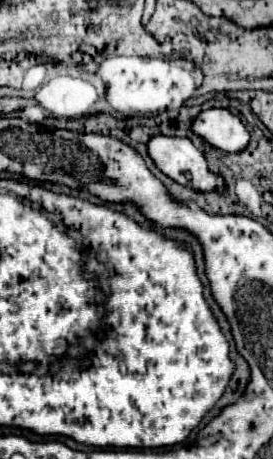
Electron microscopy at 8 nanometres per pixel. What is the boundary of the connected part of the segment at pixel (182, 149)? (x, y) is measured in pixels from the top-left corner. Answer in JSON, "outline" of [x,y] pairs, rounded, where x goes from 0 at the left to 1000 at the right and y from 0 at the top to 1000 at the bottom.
{"outline":[[[557,298],[542,307],[542,338],[564,359],[674,407],[718,416],[777,416],[813,403],[813,390],[755,359],[747,338],[674,298]]]}

